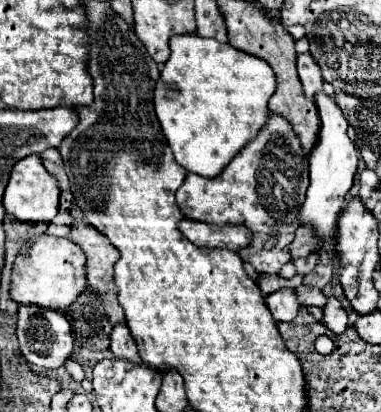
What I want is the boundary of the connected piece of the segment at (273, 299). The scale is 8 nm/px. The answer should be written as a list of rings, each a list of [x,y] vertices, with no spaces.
[[[281,288],[265,296],[265,304],[277,322],[289,322],[291,318],[297,316],[297,310],[299,310],[299,302],[295,300],[293,288]]]

